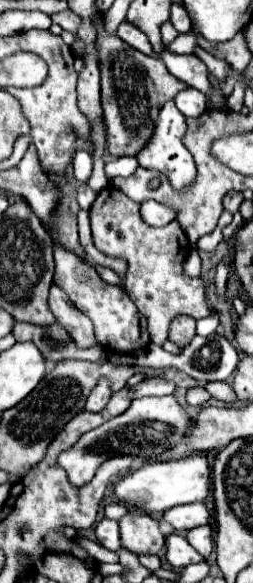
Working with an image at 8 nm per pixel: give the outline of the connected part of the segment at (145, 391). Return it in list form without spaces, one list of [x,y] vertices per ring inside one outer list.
[[[153,377],[153,379],[145,379],[139,385],[131,387],[131,397],[135,399],[135,397],[145,397],[145,395],[173,395],[175,389],[177,385],[173,381]]]

